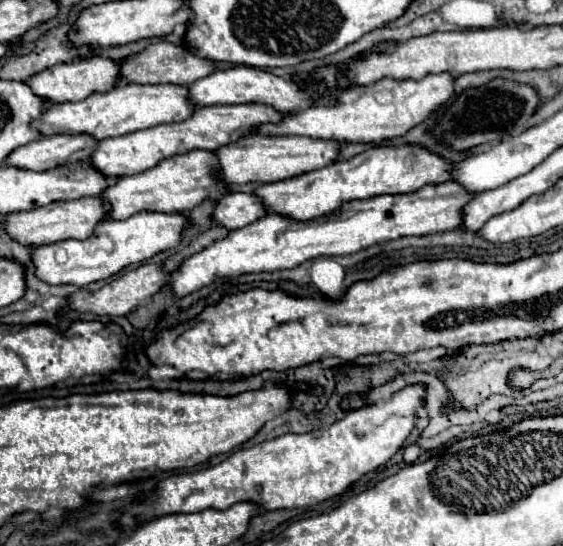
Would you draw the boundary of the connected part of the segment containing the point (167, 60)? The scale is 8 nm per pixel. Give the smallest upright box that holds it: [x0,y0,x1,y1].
[117,41,213,85]

